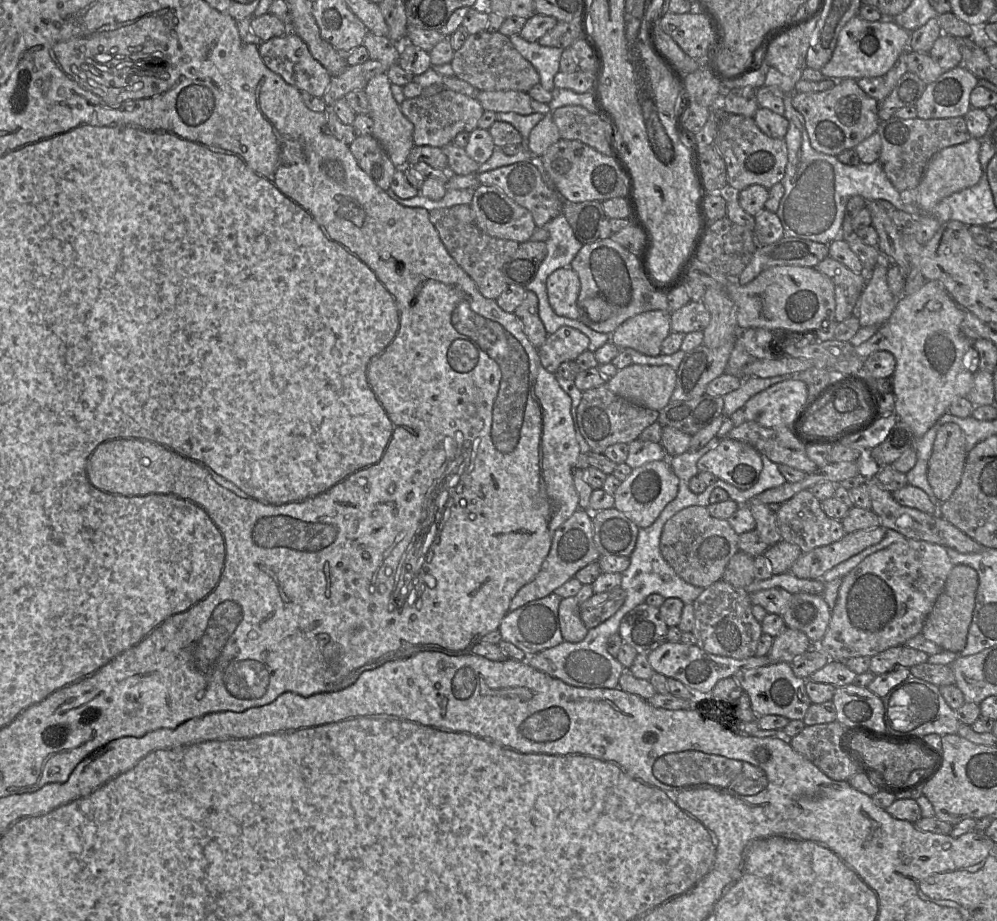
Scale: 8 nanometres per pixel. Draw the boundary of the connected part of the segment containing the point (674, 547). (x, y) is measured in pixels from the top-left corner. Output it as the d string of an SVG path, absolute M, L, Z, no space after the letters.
M692 506L676 513L664 525L660 536L660 551L668 563L686 583L703 589L722 580L725 568L739 551L739 535L727 520L711 517L705 507Z

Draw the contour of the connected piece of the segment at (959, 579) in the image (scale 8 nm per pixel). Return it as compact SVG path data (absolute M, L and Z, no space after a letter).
M967 565L954 566L946 580L943 592L924 623L921 634L943 650L959 654L967 642L978 585L978 574L974 568Z

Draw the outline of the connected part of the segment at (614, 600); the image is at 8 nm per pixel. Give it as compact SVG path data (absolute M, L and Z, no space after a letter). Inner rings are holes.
M620 587L609 592L594 594L579 604L580 618L588 630L593 629L613 616L625 600L626 594Z

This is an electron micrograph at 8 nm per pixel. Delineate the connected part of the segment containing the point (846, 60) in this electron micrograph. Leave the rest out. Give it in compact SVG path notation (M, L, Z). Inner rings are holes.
M859 15L854 16L846 23L846 25L840 31L838 40L837 40L837 44L833 51L831 59L820 69L820 71L827 79L845 79L845 78L860 79L860 78L871 78L871 77L884 76L898 62L900 56L909 50L910 38L911 38L911 32L902 28L901 26L899 26L893 20L893 18L882 18L879 21L871 22L871 21L864 20Z

